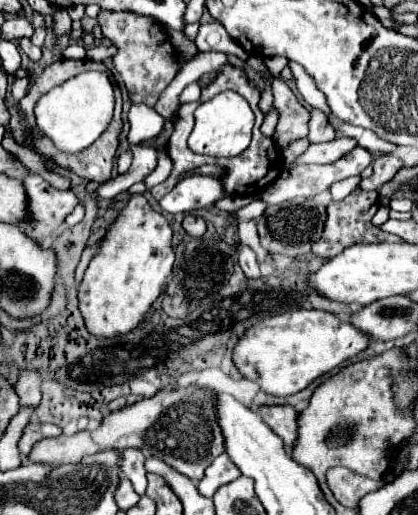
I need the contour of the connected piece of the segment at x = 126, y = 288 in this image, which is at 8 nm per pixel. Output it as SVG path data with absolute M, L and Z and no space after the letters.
M143 193L131 195L117 219L107 227L99 251L91 257L79 285L79 311L93 337L121 337L145 321L153 301L165 291L171 277L175 263L171 237L169 221L151 207L147 197Z

